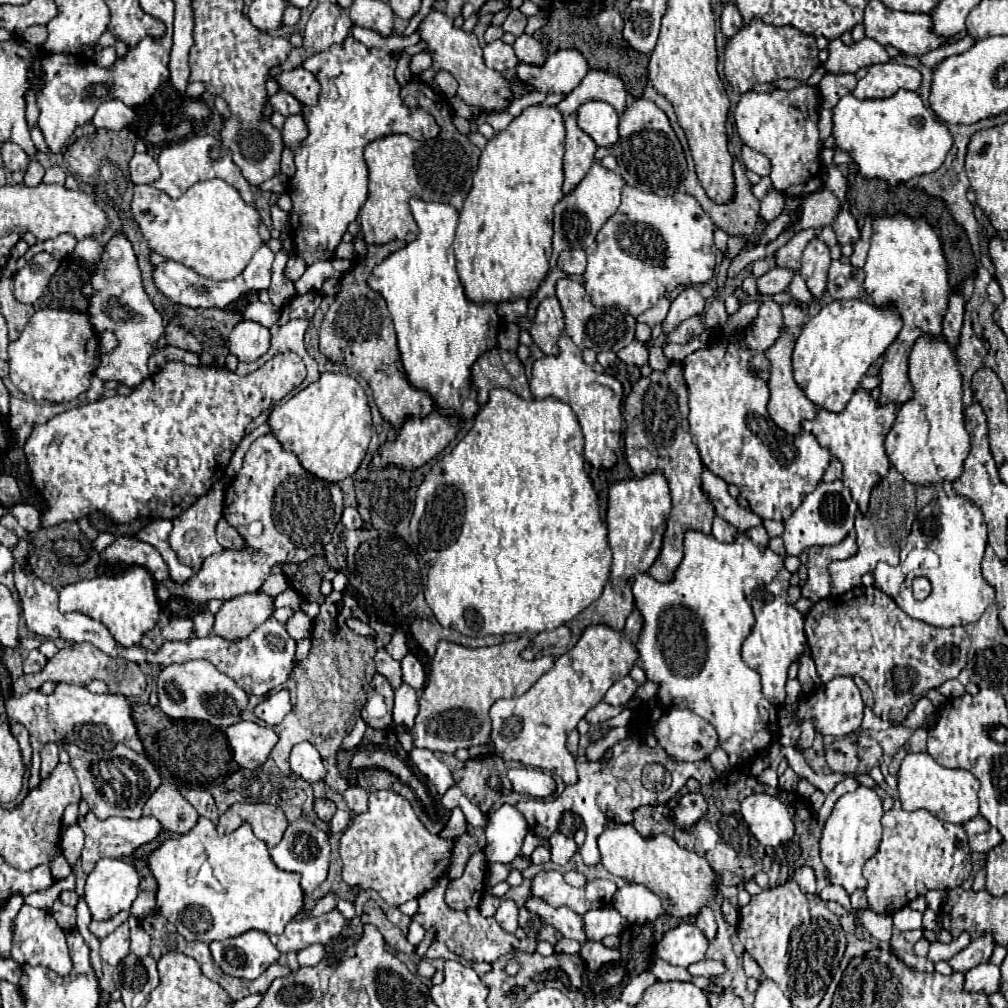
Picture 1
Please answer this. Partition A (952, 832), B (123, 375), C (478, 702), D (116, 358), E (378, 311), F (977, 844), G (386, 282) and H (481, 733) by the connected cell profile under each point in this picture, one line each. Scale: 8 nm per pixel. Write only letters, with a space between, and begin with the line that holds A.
A
B D
C H
E
F
G

